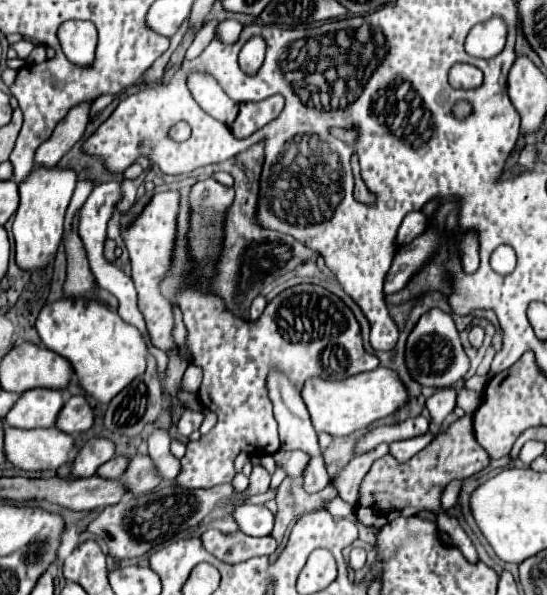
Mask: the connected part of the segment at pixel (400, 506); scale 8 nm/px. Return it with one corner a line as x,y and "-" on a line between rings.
464,415
464,417
456,419
444,433
440,433
426,449
422,449
410,461
398,463
390,453
386,457
380,457
378,461
374,461
372,469
366,473
366,477
362,479
362,485
360,485
358,509
356,509
358,523
362,523
364,527
372,527
372,517
382,519
382,517
388,517
394,511
404,513
404,515
418,515
420,511
432,511
432,513
436,513
438,529
442,533
450,535
452,543
464,553
464,557
470,563
478,563
480,559
478,559
474,543
470,541
466,531
460,527
458,519
450,517
442,509
440,497
442,497
444,487
452,479
472,477
478,471
482,471
484,467
488,467
488,463
490,463
488,453
474,439
472,417

